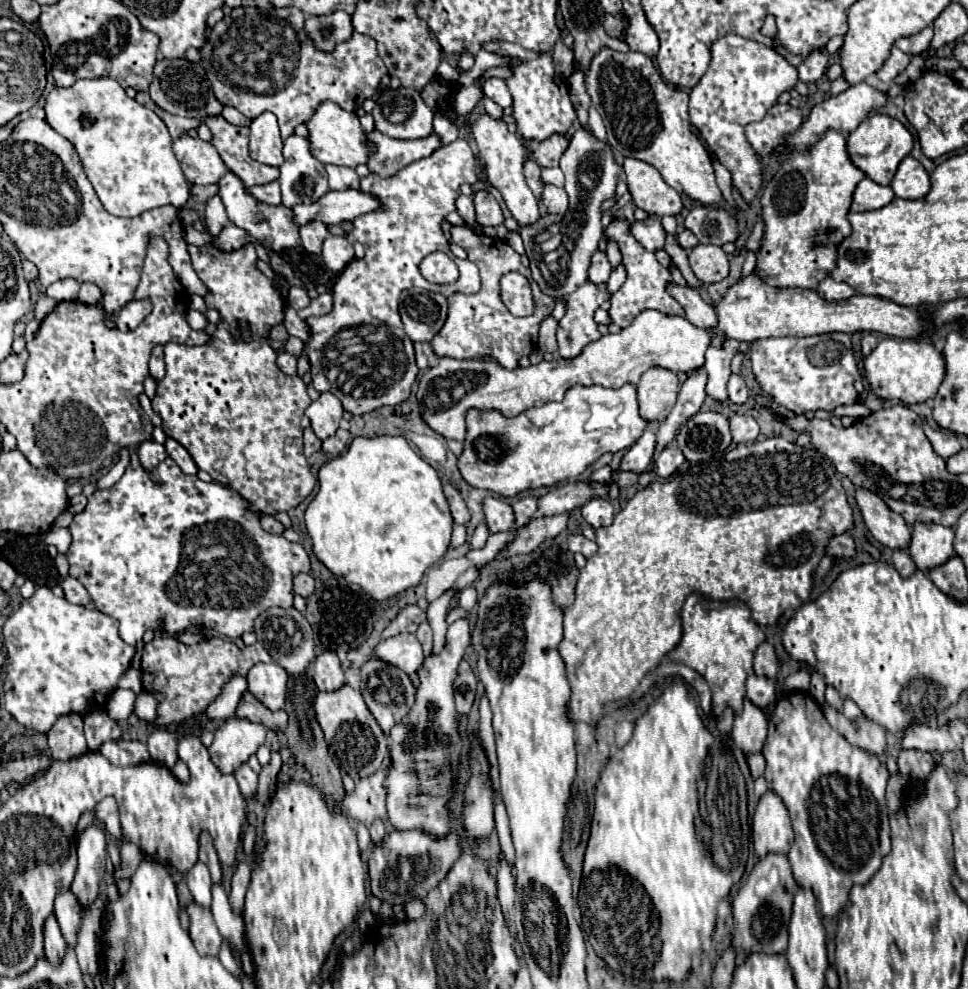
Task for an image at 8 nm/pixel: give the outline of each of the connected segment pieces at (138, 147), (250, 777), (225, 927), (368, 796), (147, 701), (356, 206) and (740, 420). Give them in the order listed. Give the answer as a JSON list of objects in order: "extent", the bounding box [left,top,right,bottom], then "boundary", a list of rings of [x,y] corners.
[{"extent":[45,80,191,216],"boundary":[[[77,80],[69,88],[53,88],[45,98],[45,112],[51,128],[77,148],[85,174],[109,214],[139,216],[145,210],[153,210],[165,204],[171,204],[175,208],[183,208],[187,204],[191,186],[185,178],[181,178],[181,166],[171,150],[173,138],[169,136],[165,122],[153,110],[129,98],[117,80]]]},{"extent":[235,762,257,798],"boundary":[[[243,762],[237,770],[235,770],[235,780],[239,784],[239,790],[245,798],[253,798],[257,792],[257,774],[251,770],[251,766],[247,762]]]},{"extent":[211,884,245,952],"boundary":[[[213,884],[213,902],[211,902],[211,912],[215,916],[219,932],[225,936],[227,942],[235,944],[239,952],[245,952],[245,928],[241,916],[235,916],[231,910],[227,892],[223,890],[221,884]]]},{"extent":[341,756,391,826],"boundary":[[[387,756],[383,760],[383,766],[357,782],[355,790],[351,794],[345,794],[341,808],[345,812],[345,816],[349,816],[355,822],[365,822],[365,826],[371,826],[373,820],[381,818],[387,820],[387,808],[385,808],[385,776],[387,776],[387,768],[391,766],[391,758]]]},{"extent":[133,692,157,722],"boundary":[[[139,692],[137,698],[135,698],[135,704],[133,704],[133,714],[139,720],[153,722],[155,716],[157,716],[157,702],[155,702],[155,698],[149,692]]]},{"extent":[293,190,383,226],"boundary":[[[331,190],[311,206],[293,208],[297,224],[319,220],[327,226],[345,220],[355,220],[361,214],[377,212],[377,210],[383,210],[381,200],[373,194],[365,194],[363,190]]]},{"extent":[731,416,759,442],"boundary":[[[733,416],[731,418],[731,434],[733,442],[755,442],[759,436],[759,424],[753,416]]]}]

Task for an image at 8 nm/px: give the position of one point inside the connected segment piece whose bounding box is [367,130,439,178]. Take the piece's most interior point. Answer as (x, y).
(392, 155)

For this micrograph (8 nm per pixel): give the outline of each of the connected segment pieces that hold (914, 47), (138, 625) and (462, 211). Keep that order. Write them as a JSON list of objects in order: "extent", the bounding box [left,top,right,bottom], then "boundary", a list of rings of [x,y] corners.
[{"extent":[895,26,933,54],"boundary":[[[927,26],[923,32],[911,36],[911,38],[901,38],[895,42],[895,46],[899,50],[903,50],[905,54],[921,54],[929,48],[929,42],[933,38],[933,26]]]},{"extent":[67,450,309,644],"boundary":[[[131,450],[129,452],[129,464],[125,468],[125,474],[121,476],[121,480],[109,490],[93,492],[87,498],[87,508],[81,514],[75,514],[75,518],[69,526],[69,530],[73,534],[73,544],[67,552],[69,566],[71,566],[69,574],[75,576],[87,588],[87,592],[91,596],[91,602],[97,610],[113,616],[119,622],[119,636],[127,644],[139,642],[143,638],[145,630],[153,630],[153,632],[161,630],[161,632],[167,632],[167,634],[175,636],[175,634],[181,634],[185,630],[195,628],[195,626],[215,630],[215,632],[219,632],[219,634],[223,634],[231,640],[241,638],[243,632],[253,632],[253,620],[259,614],[263,614],[267,608],[271,608],[271,606],[281,606],[281,608],[293,606],[293,576],[301,574],[301,572],[309,572],[309,556],[303,550],[303,546],[293,544],[293,542],[285,540],[283,536],[265,532],[259,524],[259,514],[249,512],[245,508],[245,504],[247,502],[235,490],[229,490],[229,488],[225,488],[217,482],[203,482],[203,480],[199,480],[199,476],[183,474],[181,468],[171,458],[165,458],[153,472],[145,472],[139,458],[137,458],[137,452]]]},{"extent":[455,196,475,226],"boundary":[[[459,196],[455,200],[455,206],[457,206],[457,214],[469,224],[473,226],[475,224],[475,208],[473,208],[473,198],[471,196]]]}]

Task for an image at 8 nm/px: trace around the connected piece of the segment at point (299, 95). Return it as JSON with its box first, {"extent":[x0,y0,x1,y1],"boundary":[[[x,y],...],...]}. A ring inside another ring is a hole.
{"extent":[201,8,387,138],"boundary":[[[233,8],[217,26],[209,32],[205,46],[201,48],[201,66],[213,86],[213,92],[221,104],[237,108],[247,118],[257,118],[261,112],[273,112],[279,118],[281,138],[293,134],[297,124],[307,122],[313,110],[325,100],[337,102],[341,108],[353,112],[371,98],[387,74],[383,60],[377,54],[377,44],[365,34],[353,34],[351,40],[339,44],[335,52],[319,52],[303,32],[303,12],[285,8]],[[273,58],[291,58],[295,68],[281,68],[283,88],[273,88]]]}

